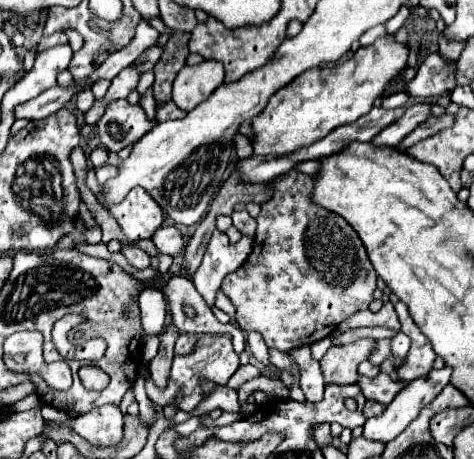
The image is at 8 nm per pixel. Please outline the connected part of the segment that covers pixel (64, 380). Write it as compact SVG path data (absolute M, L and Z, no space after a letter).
M57 362L57 372L49 372L49 376L41 376L53 390L67 390L71 386L71 370L67 362Z

